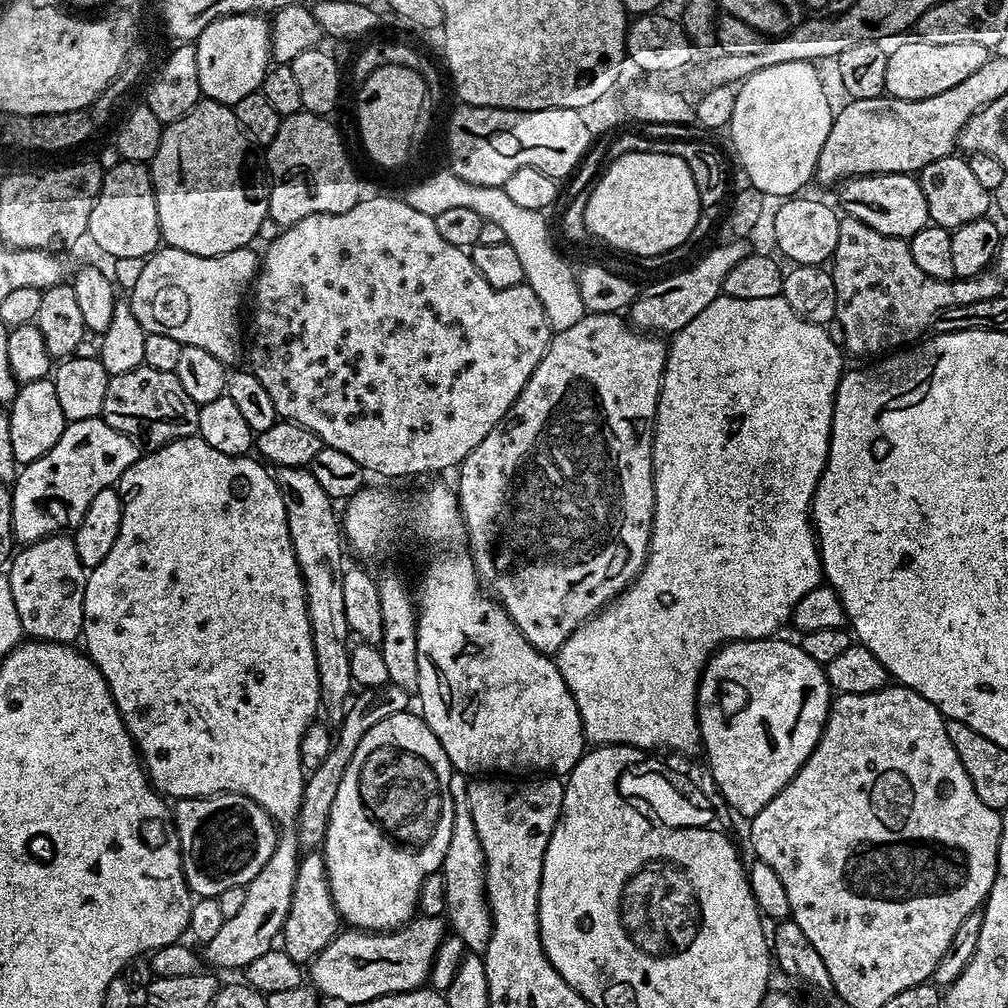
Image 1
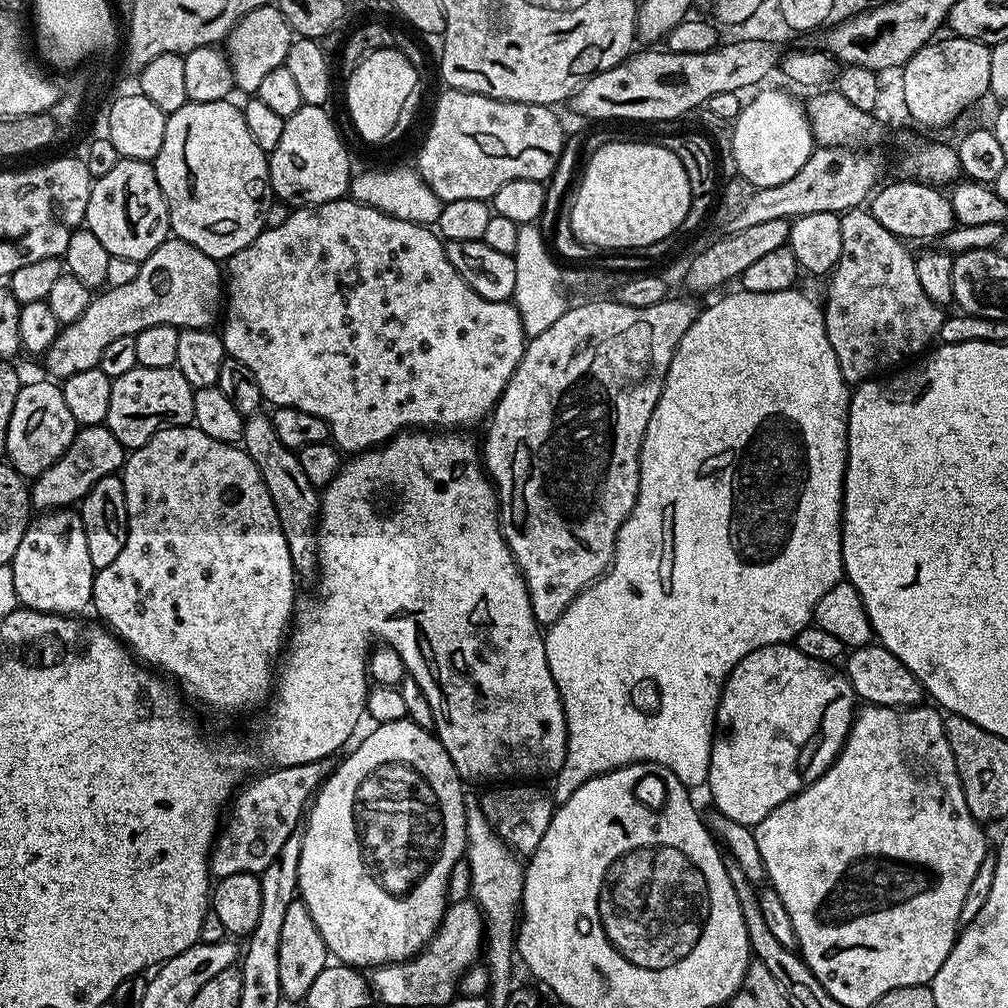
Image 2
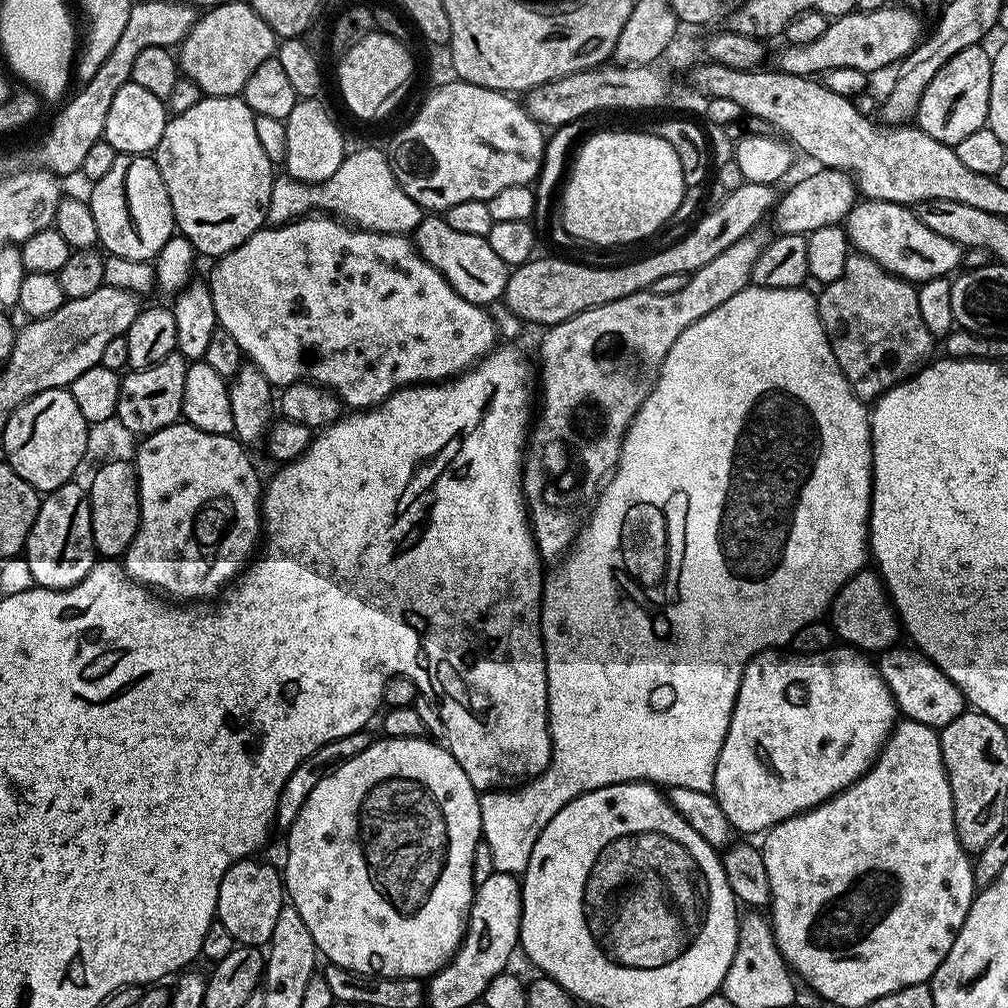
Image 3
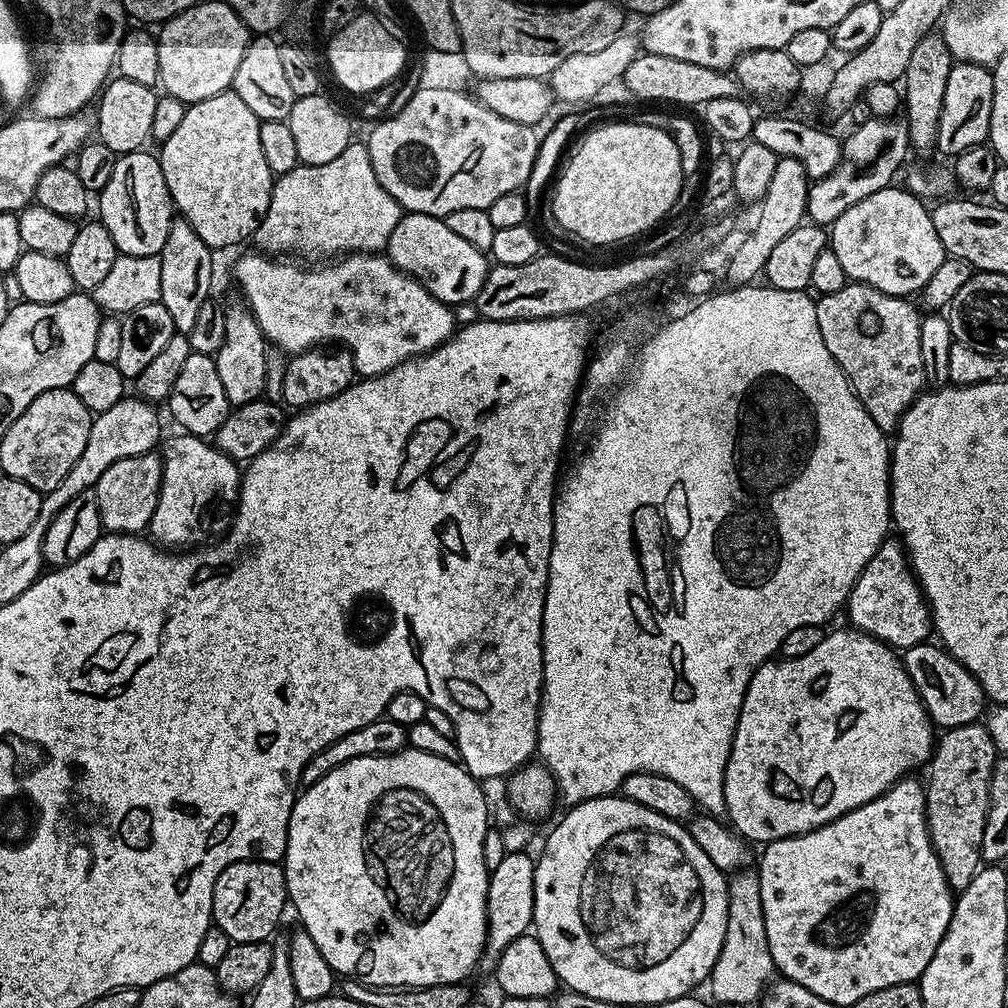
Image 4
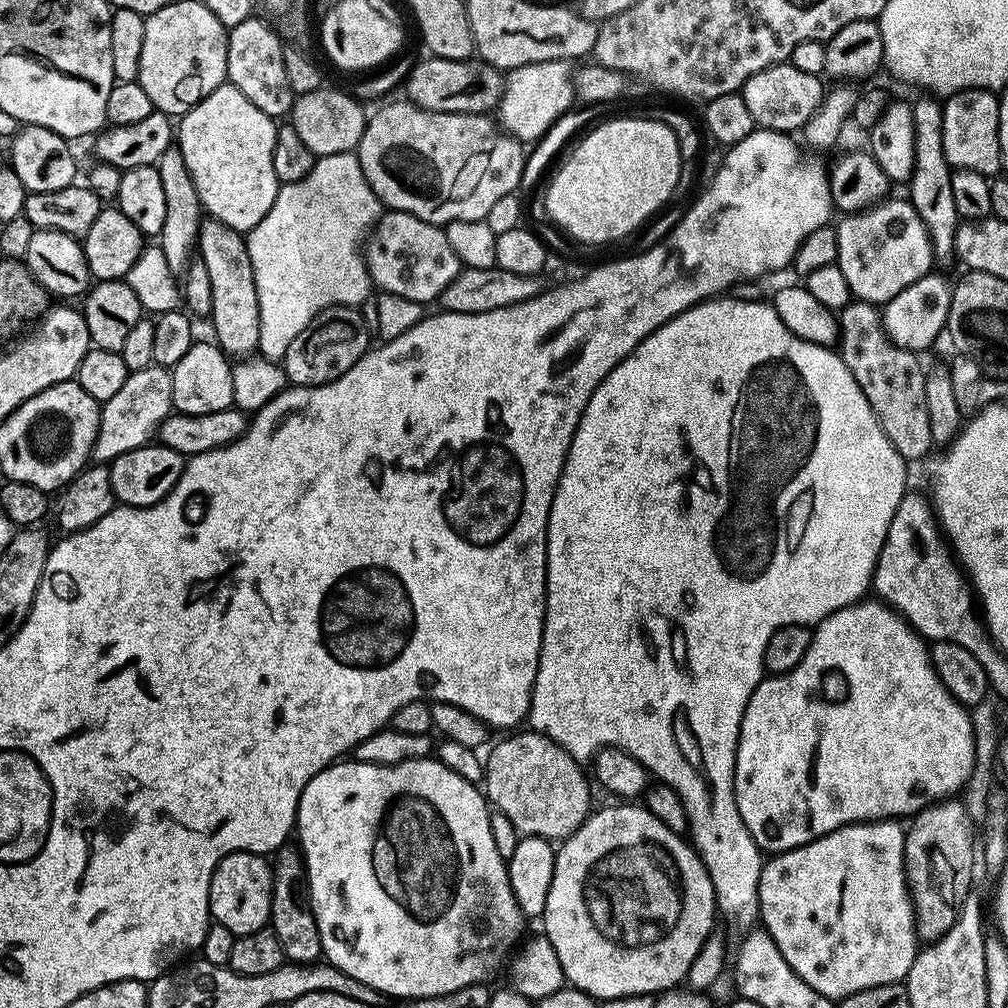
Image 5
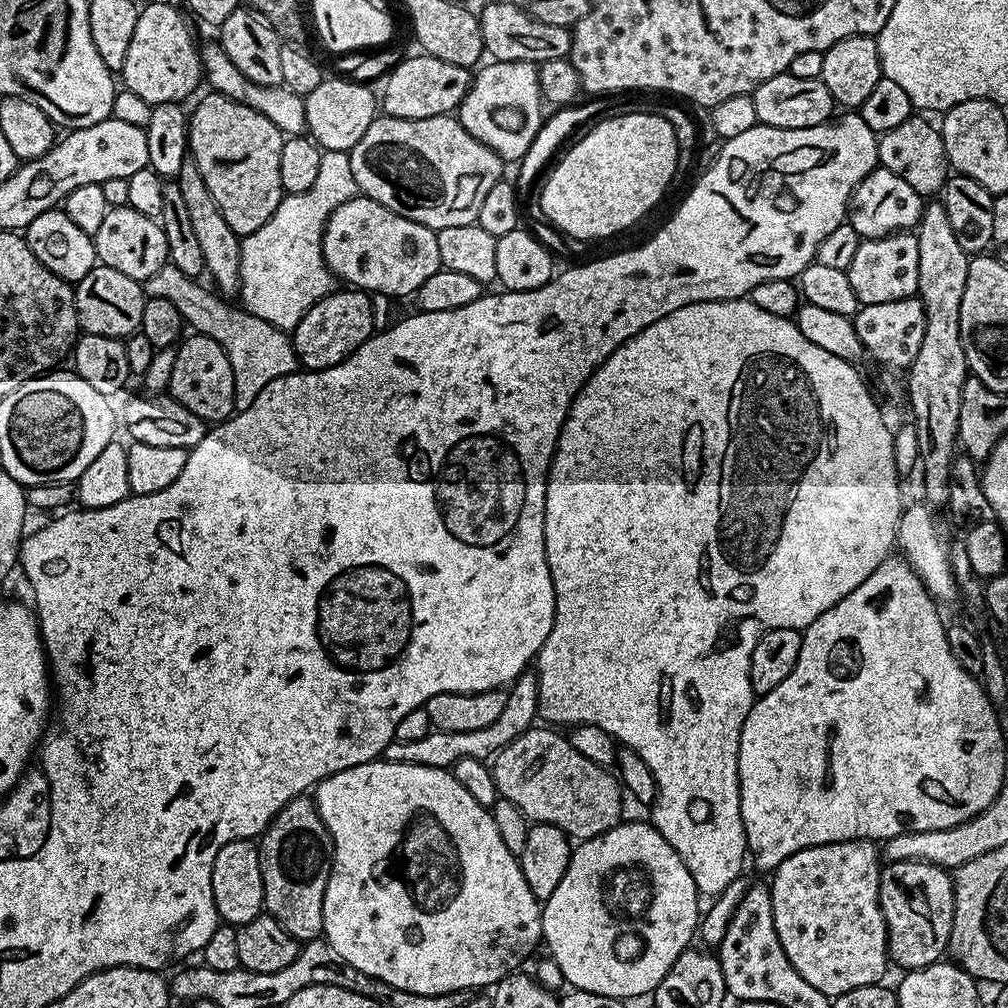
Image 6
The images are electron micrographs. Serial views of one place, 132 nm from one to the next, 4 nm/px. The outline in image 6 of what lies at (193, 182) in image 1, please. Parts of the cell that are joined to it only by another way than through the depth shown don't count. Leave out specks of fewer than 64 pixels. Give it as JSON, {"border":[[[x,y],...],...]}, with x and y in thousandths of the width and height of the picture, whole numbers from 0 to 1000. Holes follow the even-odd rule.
{"border":[[[206,93],[194,108],[189,108],[187,121],[189,158],[193,159],[200,177],[204,177],[204,185],[208,185],[208,192],[212,192],[212,200],[216,200],[224,220],[228,220],[234,233],[239,236],[256,228],[256,224],[265,220],[278,203],[280,188],[276,173],[276,157],[280,157],[283,138],[282,132],[276,129],[276,125],[272,125],[272,121],[268,121],[268,117],[223,95]]]}

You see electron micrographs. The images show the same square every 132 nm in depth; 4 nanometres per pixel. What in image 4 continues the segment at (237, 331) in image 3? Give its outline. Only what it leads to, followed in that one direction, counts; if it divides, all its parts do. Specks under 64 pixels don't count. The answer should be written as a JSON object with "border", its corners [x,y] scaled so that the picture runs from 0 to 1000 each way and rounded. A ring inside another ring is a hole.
{"border":[[[257,248],[249,249],[234,262],[234,282],[242,289],[241,301],[250,309],[263,338],[271,346],[293,351],[328,341],[340,343],[349,348],[354,370],[364,375],[378,373],[399,359],[430,349],[445,337],[454,324],[454,318],[448,314],[449,307],[431,296],[410,274],[392,266],[384,253],[351,250],[328,260],[314,261],[317,262],[314,266],[305,266],[302,263],[305,261],[290,256],[271,256]]]}

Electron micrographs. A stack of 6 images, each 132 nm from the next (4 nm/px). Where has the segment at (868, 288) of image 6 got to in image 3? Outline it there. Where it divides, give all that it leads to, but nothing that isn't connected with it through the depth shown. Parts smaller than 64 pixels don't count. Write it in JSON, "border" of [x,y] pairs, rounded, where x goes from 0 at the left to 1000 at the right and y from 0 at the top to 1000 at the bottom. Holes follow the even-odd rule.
{"border":[[[854,197],[845,203],[840,212],[839,229],[842,243],[852,253],[862,254],[867,260],[871,260],[871,264],[896,278],[918,280],[933,275],[940,276],[954,262],[952,243],[942,240],[942,236],[935,236],[935,232],[927,232],[923,224],[915,224],[908,209],[896,202]]]}

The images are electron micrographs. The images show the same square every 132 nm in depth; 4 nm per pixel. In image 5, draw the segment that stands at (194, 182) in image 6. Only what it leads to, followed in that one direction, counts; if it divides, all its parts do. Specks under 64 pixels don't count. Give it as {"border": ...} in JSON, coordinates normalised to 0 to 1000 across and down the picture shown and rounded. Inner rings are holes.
{"border":[[[209,216],[199,217],[198,236],[196,239],[196,256],[204,264],[208,271],[208,288],[212,291],[212,304],[208,320],[214,328],[213,340],[217,341],[223,353],[227,355],[246,355],[256,346],[256,288],[252,284],[252,268],[248,264],[248,252],[246,251],[246,239],[236,229],[220,220]]]}

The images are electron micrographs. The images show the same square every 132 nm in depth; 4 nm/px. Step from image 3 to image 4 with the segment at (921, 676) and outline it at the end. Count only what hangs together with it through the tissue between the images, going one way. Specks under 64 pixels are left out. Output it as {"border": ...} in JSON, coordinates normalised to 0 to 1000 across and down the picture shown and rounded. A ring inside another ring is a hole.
{"border":[[[918,637],[898,643],[895,654],[903,677],[930,723],[967,718],[977,709],[978,691],[970,673],[966,673],[966,669],[962,669],[962,665],[958,665],[958,661],[954,661],[954,657],[947,655],[932,638]]]}

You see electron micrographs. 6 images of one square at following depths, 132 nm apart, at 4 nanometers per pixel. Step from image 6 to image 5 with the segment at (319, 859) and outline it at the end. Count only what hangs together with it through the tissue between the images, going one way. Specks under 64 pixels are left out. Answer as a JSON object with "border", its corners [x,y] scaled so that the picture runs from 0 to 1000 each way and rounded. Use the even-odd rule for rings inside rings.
{"border":[[[283,839],[273,846],[270,857],[270,912],[268,920],[276,927],[276,935],[280,935],[283,953],[291,956],[312,956],[321,948],[319,927],[315,927],[315,915],[310,906],[310,897],[306,894],[306,868],[302,865],[302,851],[294,839]]]}

